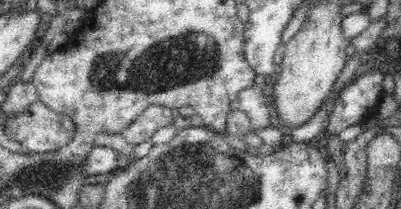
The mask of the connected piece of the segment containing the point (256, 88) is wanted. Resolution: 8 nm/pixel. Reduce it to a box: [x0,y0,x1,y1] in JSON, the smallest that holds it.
[237,74,271,131]

